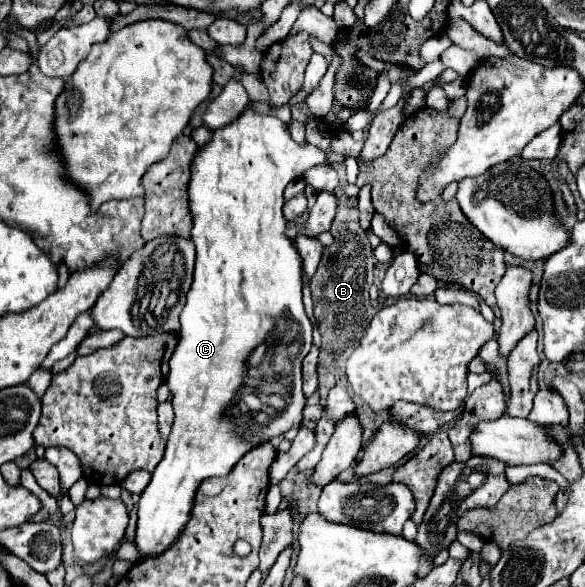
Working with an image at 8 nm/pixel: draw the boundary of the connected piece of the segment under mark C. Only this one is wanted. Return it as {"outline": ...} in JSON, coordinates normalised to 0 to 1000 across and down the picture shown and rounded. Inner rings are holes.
{"outline":[[[422,181],[419,191],[402,208],[364,225],[364,239],[337,259],[326,279],[330,293],[323,310],[323,351],[330,365],[326,409],[337,422],[333,470],[330,470],[326,494],[320,497],[316,525],[309,532],[306,583],[289,613],[292,630],[282,651],[296,675],[299,719],[285,746],[282,777],[272,787],[272,794],[262,801],[262,814],[255,828],[244,835],[238,852],[238,889],[234,889],[231,927],[241,947],[268,947],[303,920],[306,906],[323,886],[333,838],[350,814],[388,811],[426,767],[432,767],[450,753],[467,750],[470,743],[487,739],[494,729],[515,719],[515,702],[521,692],[521,671],[515,664],[518,658],[515,606],[525,606],[532,593],[535,555],[515,514],[518,440],[504,422],[501,409],[487,402],[491,375],[480,354],[484,354],[487,317],[501,307],[518,303],[528,283],[542,283],[556,276],[562,279],[562,262],[556,256],[528,242],[508,245],[504,239],[497,239],[487,208],[467,198],[446,198],[436,187],[429,187],[429,181]],[[484,532],[491,532],[501,545],[515,552],[515,606],[501,613],[501,675],[494,695],[487,695],[480,709],[467,712],[453,729],[446,729],[446,736],[419,746],[415,736],[405,736],[405,729],[398,729],[391,719],[381,716],[381,705],[398,688],[398,675],[405,668],[405,647],[419,641],[419,613],[426,610],[426,600],[432,600],[432,593],[446,586],[446,579],[453,579],[456,566],[467,559],[474,545],[474,535]]]}

